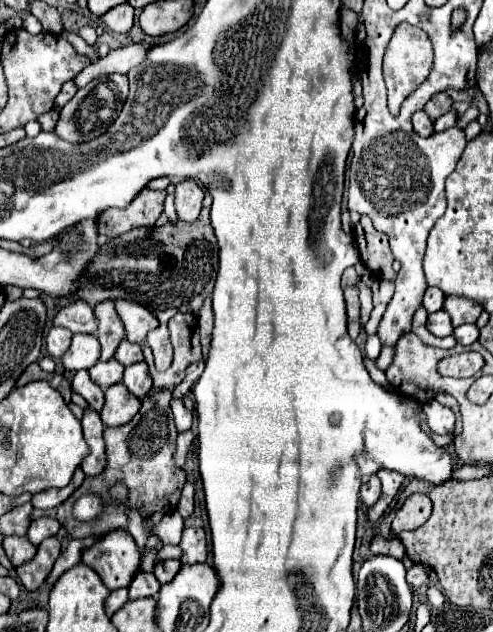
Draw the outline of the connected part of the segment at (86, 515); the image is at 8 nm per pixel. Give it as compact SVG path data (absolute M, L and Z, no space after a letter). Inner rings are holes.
M83 496L73 506L77 520L93 520L101 510L101 500L97 496Z

